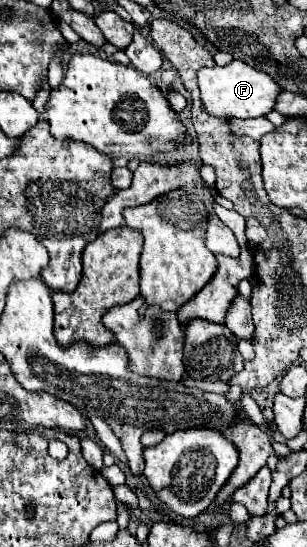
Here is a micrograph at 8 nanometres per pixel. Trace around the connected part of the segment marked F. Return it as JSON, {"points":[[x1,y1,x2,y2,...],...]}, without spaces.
{"points":[[232,61,226,67,204,67,198,71,198,87,200,87,200,101,204,111,214,117,260,117,274,109,274,99,282,91,266,73,254,71,246,67,242,61]]}

